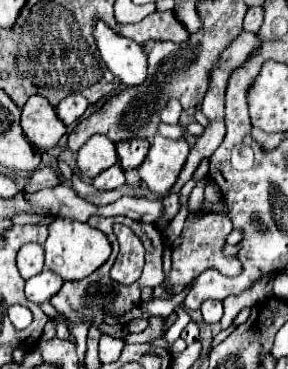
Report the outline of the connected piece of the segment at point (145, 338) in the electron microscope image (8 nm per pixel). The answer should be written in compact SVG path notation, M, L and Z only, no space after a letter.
M149 318L147 328L138 334L129 333L124 339L127 344L150 343L154 339L164 335L163 326L165 318Z

